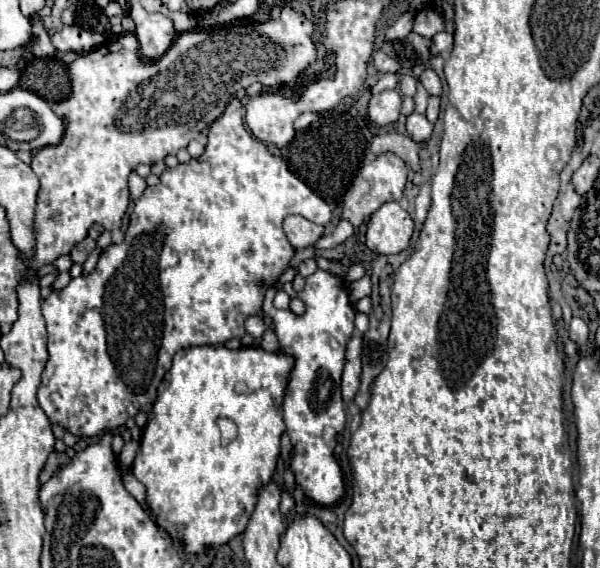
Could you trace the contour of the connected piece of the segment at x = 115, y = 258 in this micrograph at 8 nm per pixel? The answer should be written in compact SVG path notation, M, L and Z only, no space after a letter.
M234 98L226 106L224 114L212 122L204 156L198 160L192 158L188 164L178 164L176 168L166 170L160 176L160 184L146 188L142 198L136 200L134 212L130 214L130 226L126 230L124 242L110 244L100 254L96 268L88 276L72 278L66 288L54 290L46 300L42 300L42 316L46 320L46 330L48 330L48 344L46 344L48 362L42 372L42 384L38 388L38 402L40 402L40 408L46 412L48 420L52 424L60 424L66 432L70 432L76 438L102 436L104 432L116 430L118 426L122 426L128 418L134 418L140 412L148 414L152 410L152 404L156 400L156 390L158 390L164 374L168 372L168 366L172 364L172 356L180 348L202 346L202 344L226 344L232 338L242 338L246 334L246 330L244 330L246 318L250 318L252 314L258 314L268 286L274 286L280 280L280 276L290 266L290 260L296 252L282 232L282 220L288 214L322 216L322 224L328 224L332 218L330 206L318 194L314 194L300 178L296 178L280 156L272 156L262 142L256 142L256 138L252 138L252 132L246 128L244 118L242 118L242 104L240 104L240 100Z

